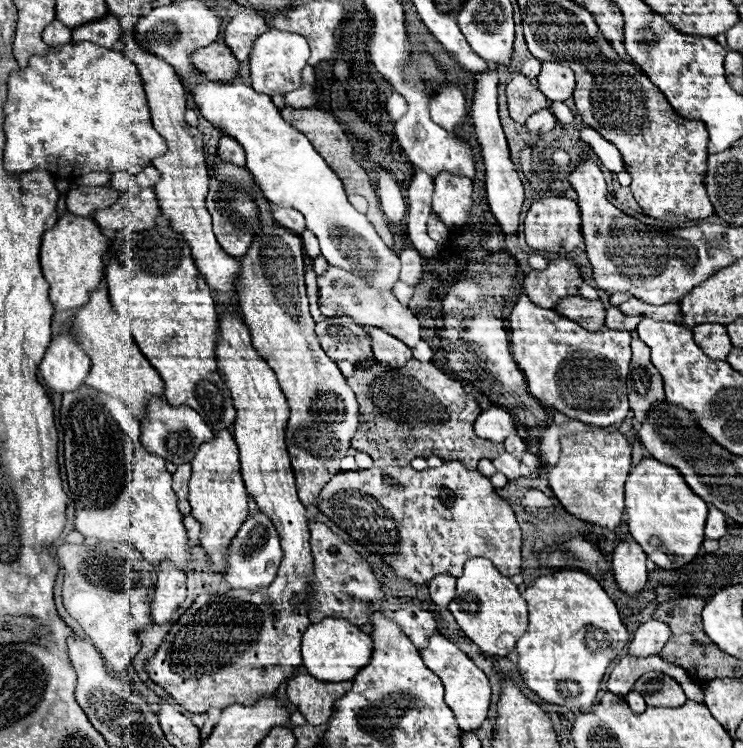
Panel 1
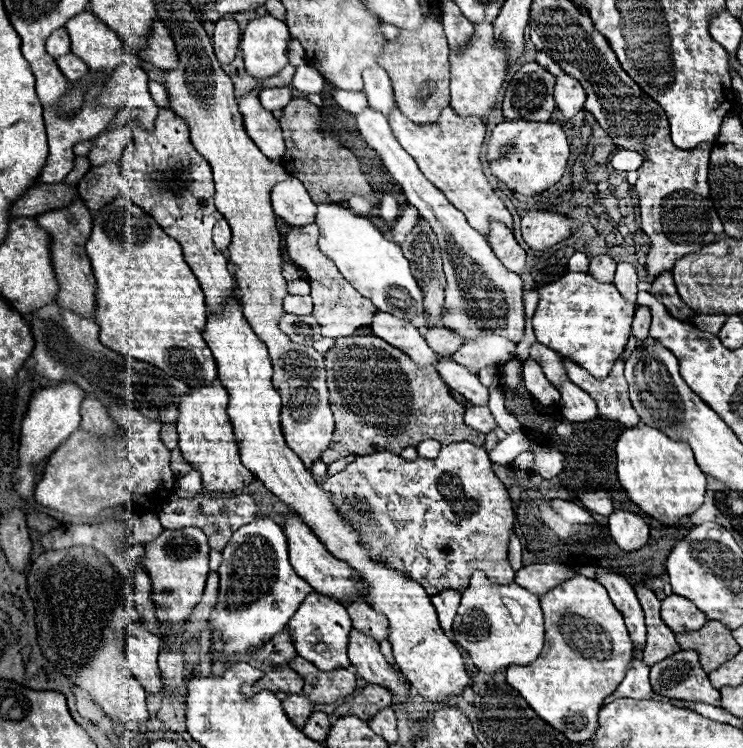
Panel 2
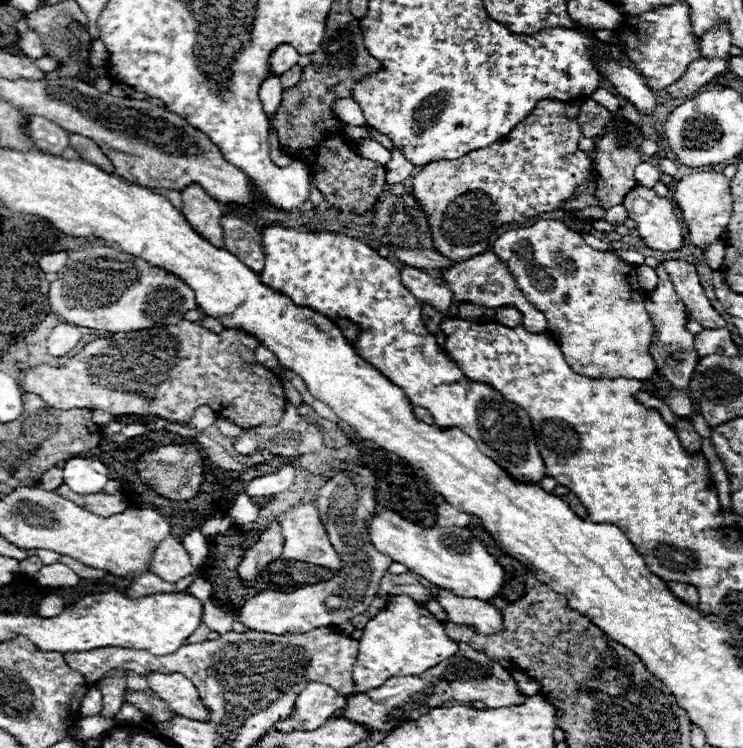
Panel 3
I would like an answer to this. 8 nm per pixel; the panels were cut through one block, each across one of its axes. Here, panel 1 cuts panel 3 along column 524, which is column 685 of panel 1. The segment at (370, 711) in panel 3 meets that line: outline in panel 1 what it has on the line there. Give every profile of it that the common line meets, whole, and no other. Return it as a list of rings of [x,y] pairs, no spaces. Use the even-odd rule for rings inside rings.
[[[648,672],[640,676],[634,690],[642,694],[647,706],[678,707],[686,702],[680,684],[662,672]]]

